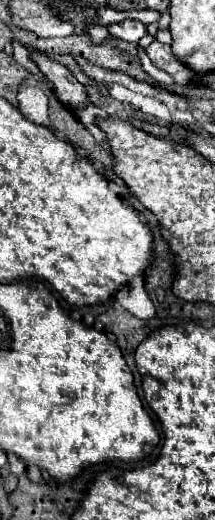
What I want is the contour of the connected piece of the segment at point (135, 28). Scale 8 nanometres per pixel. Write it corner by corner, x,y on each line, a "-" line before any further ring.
123,20
119,24
111,24
109,34
125,42
139,42
147,34
147,26
137,20

